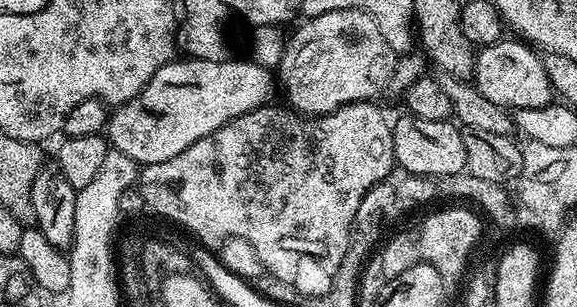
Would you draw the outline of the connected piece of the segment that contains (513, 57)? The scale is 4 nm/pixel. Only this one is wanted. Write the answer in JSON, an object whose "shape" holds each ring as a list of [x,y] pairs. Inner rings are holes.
{"shape":[[[502,40],[476,51],[477,63],[473,69],[472,81],[477,91],[491,104],[504,106],[510,112],[520,112],[523,108],[543,108],[554,101],[555,91],[545,71],[542,55],[532,45],[521,40]]]}

